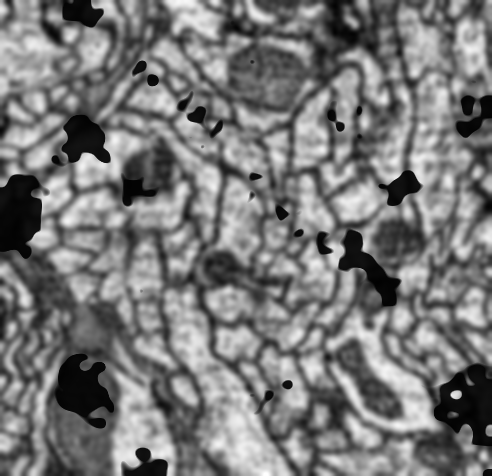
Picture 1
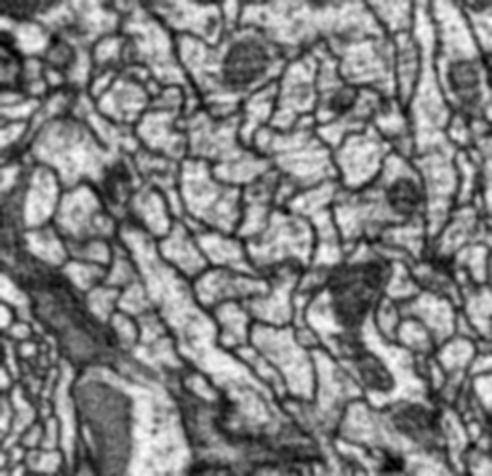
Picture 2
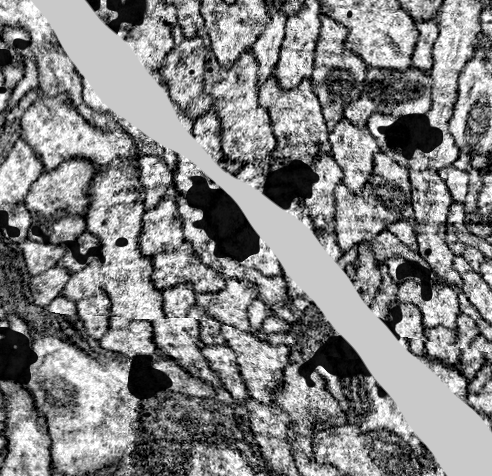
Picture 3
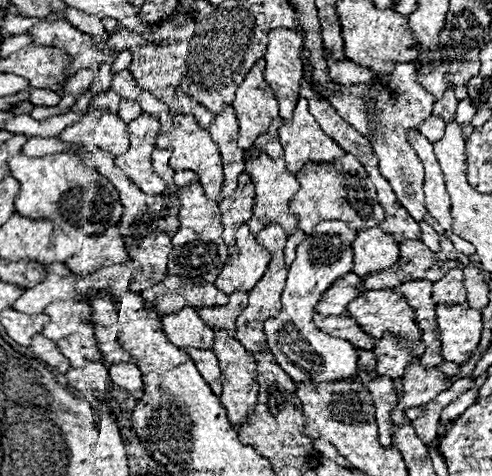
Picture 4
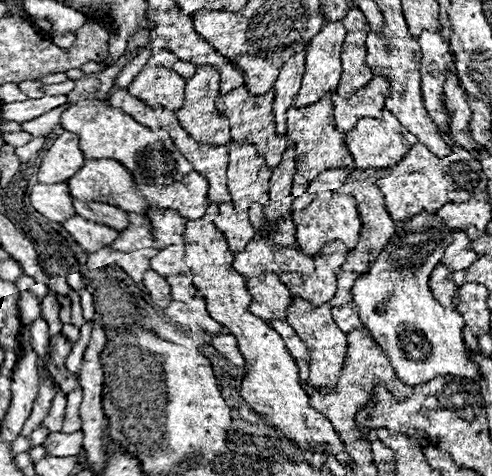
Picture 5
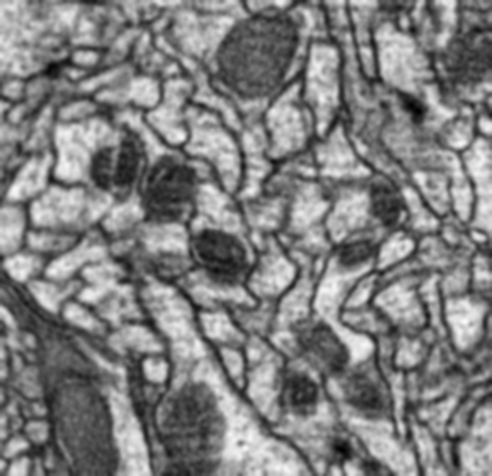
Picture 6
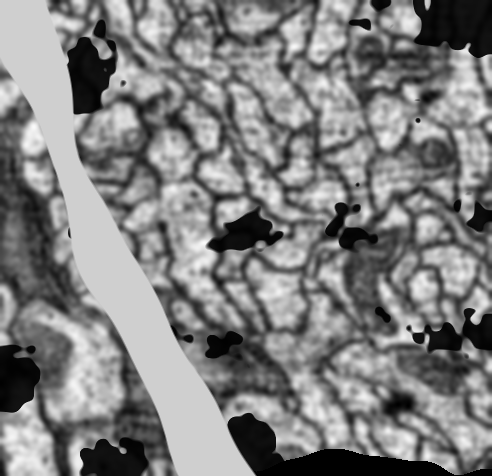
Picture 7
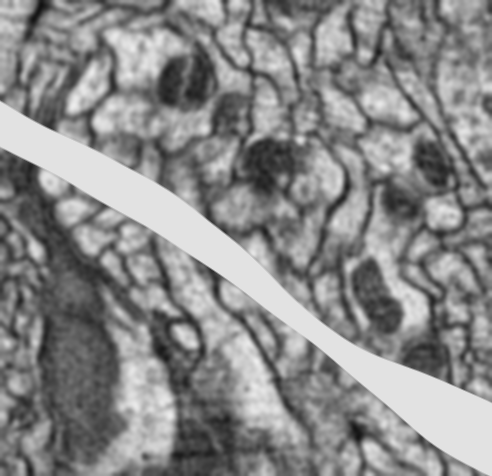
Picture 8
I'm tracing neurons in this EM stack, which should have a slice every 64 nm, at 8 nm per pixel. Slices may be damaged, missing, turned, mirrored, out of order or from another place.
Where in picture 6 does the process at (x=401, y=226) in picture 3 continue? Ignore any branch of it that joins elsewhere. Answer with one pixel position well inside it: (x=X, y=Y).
(x=396, y=250)

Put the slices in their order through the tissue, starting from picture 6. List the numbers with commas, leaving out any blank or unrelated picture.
6, 4, 8, 1, 5, 2, 7, 3

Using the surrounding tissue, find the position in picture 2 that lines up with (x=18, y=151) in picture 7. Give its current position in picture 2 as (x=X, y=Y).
(x=20, y=218)

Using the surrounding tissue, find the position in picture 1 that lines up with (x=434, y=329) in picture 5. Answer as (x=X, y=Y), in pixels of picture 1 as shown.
(x=402, y=391)

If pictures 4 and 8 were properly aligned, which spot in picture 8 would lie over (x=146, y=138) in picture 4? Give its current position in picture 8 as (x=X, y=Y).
(x=241, y=16)

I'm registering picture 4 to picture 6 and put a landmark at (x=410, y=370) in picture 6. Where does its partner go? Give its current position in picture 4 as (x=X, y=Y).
(x=396, y=378)

